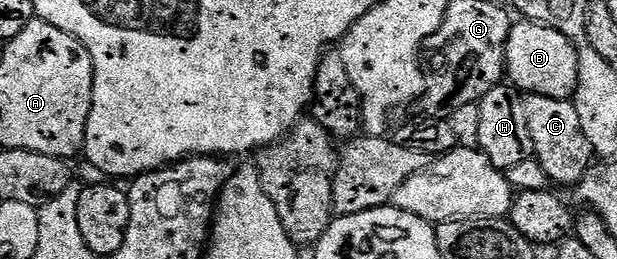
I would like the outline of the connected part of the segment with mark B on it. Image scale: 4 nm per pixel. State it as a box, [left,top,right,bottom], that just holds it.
[505,20,579,99]

